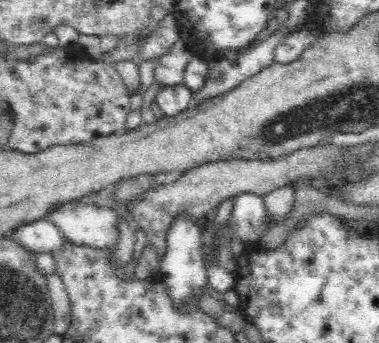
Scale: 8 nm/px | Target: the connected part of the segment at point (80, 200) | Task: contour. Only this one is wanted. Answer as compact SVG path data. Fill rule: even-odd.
M105 189L96 190L80 196L74 201L64 202L50 206L46 210L46 217L52 221L56 228L61 232L65 240L76 244L90 244L94 248L104 248L106 244L115 244L116 246L116 213L110 207L111 200L108 191Z

